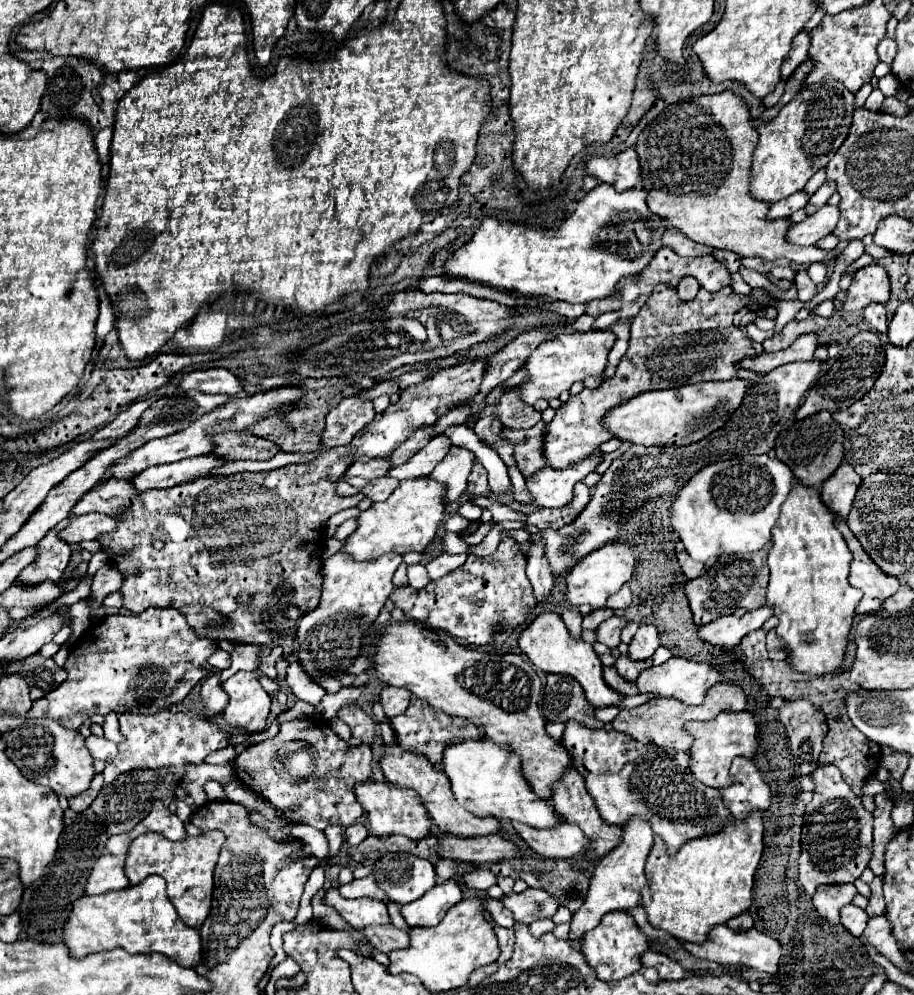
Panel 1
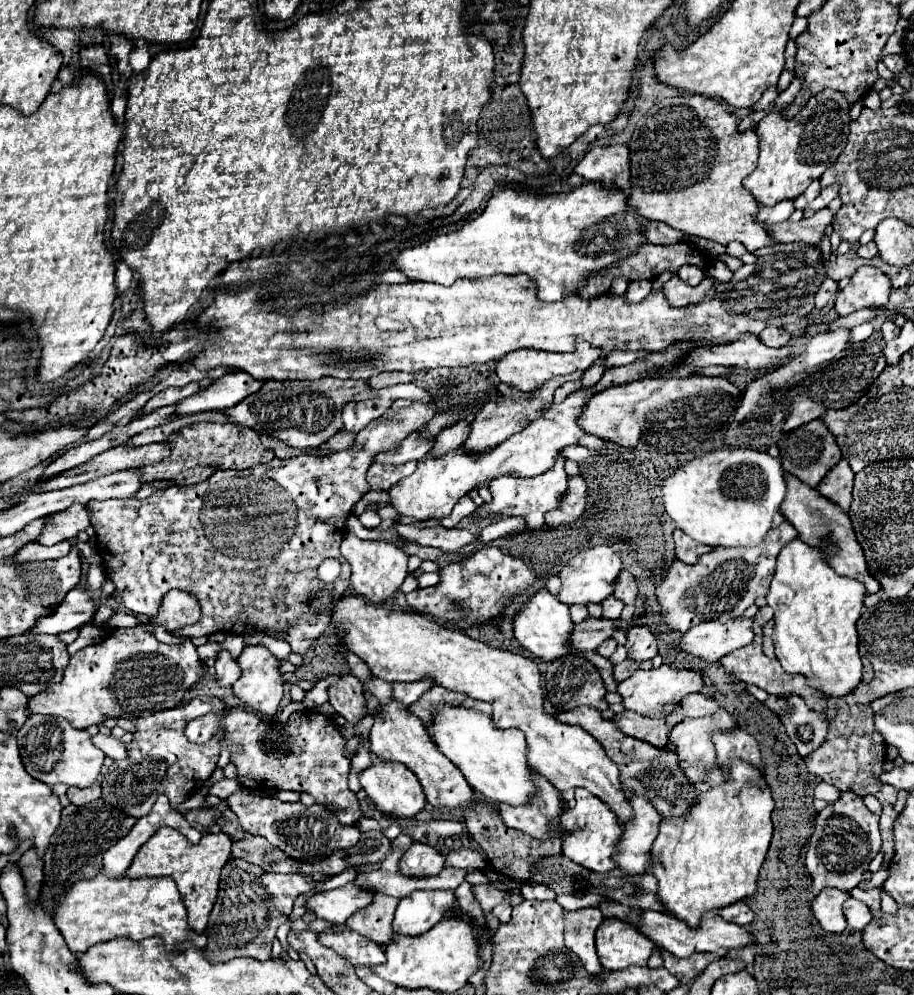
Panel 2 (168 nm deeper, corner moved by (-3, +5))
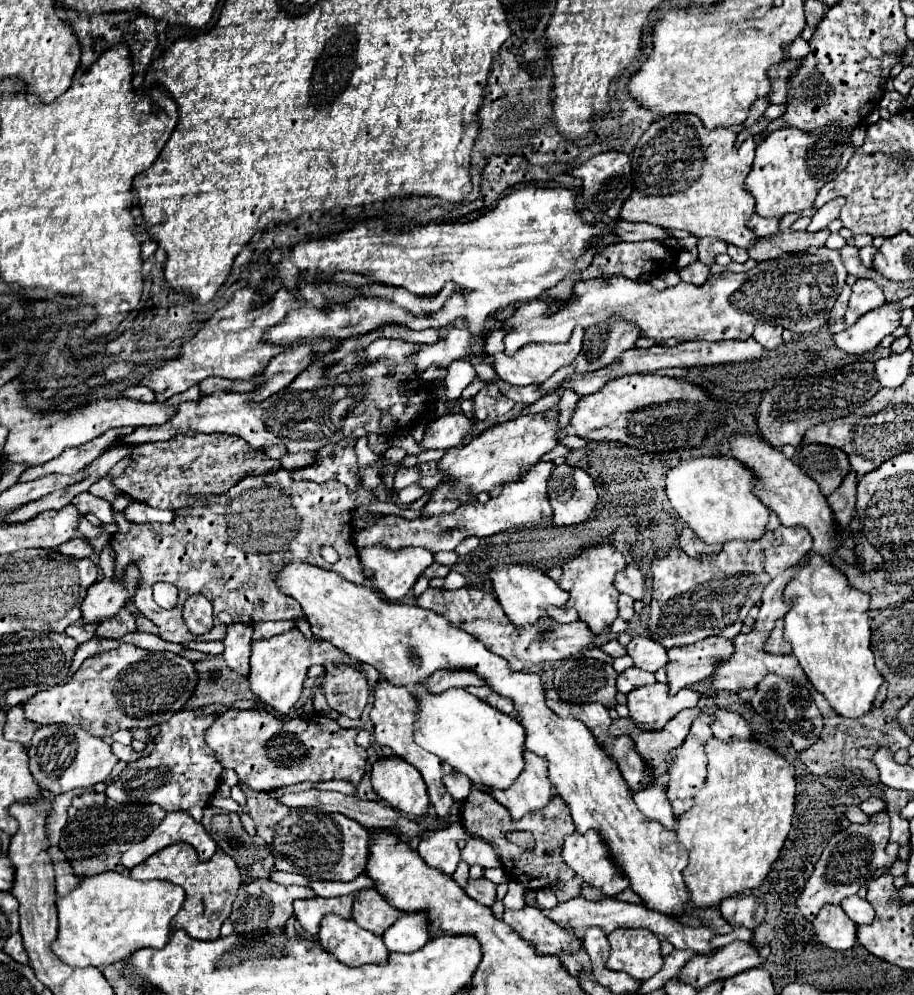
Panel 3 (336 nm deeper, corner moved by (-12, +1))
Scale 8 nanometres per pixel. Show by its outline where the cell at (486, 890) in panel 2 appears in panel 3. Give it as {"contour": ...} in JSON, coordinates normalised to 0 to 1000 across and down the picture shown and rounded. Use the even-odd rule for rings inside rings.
{"contour":[[[532,882],[512,884],[510,898],[530,911],[538,911],[543,907],[543,888]]]}

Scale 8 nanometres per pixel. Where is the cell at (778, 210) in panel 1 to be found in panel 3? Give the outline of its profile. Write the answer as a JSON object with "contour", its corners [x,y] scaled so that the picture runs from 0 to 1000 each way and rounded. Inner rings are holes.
{"contour":[[[825,215],[825,219],[821,221],[821,229],[832,237],[840,237],[840,235],[847,235],[853,227],[853,219],[836,219],[836,217],[829,217]]]}

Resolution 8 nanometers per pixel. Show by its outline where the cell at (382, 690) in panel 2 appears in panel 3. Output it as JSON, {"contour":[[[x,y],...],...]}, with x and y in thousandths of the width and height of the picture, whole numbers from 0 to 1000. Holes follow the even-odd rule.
{"contour":[[[326,631],[306,637],[306,639],[298,639],[293,643],[278,643],[276,645],[276,659],[274,659],[274,693],[276,697],[291,710],[295,710],[300,716],[304,718],[315,718],[317,712],[326,706],[328,695],[330,695],[330,685],[335,681],[335,673],[344,667],[352,665],[352,669],[357,665],[363,667],[387,667],[394,669],[392,665],[385,665],[385,661],[381,657],[376,657],[374,653],[370,653],[368,649],[363,649],[361,645],[339,645],[335,643]]]}

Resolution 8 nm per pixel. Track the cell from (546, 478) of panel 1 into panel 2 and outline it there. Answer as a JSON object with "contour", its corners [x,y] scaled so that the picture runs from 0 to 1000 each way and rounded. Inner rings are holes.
{"contour":[[[609,458],[605,470],[601,470],[596,476],[583,478],[583,480],[559,480],[559,478],[550,478],[550,480],[542,480],[535,484],[535,492],[537,492],[537,505],[526,507],[520,515],[518,521],[522,517],[522,523],[528,521],[544,521],[544,519],[570,519],[574,521],[579,531],[590,531],[596,527],[594,519],[596,515],[605,513],[612,507],[612,501],[616,498],[616,492],[620,492],[620,478],[616,472],[616,464],[618,460]]]}

